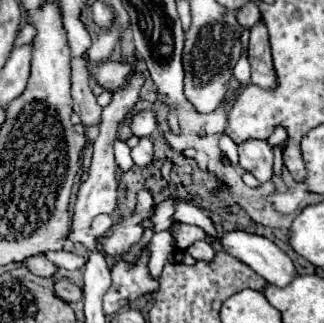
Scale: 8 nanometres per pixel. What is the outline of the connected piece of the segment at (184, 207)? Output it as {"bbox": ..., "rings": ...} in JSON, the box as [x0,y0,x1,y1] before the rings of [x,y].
{"bbox":[174,201,216,237],"rings":[[[178,201],[174,219],[180,221],[180,223],[192,223],[192,225],[198,225],[198,227],[202,227],[210,237],[216,237],[216,229],[214,229],[214,223],[210,221],[208,213],[202,211],[200,207],[196,207],[196,205],[190,203],[190,201]]]}

